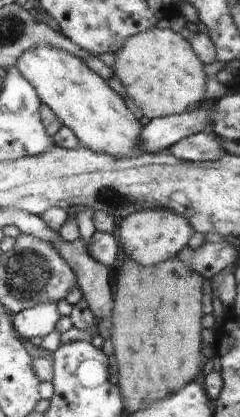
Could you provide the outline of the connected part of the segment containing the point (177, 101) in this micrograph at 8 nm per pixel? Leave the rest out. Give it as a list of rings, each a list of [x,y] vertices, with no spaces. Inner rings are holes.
[[[156,26],[130,37],[115,55],[116,61],[112,68],[114,74],[124,85],[127,95],[133,100],[134,106],[137,106],[142,114],[148,118],[155,119],[170,115],[181,115],[190,106],[204,100],[208,80],[208,76],[204,71],[205,63],[196,56],[192,46],[180,33],[176,33],[172,29],[161,29]]]

